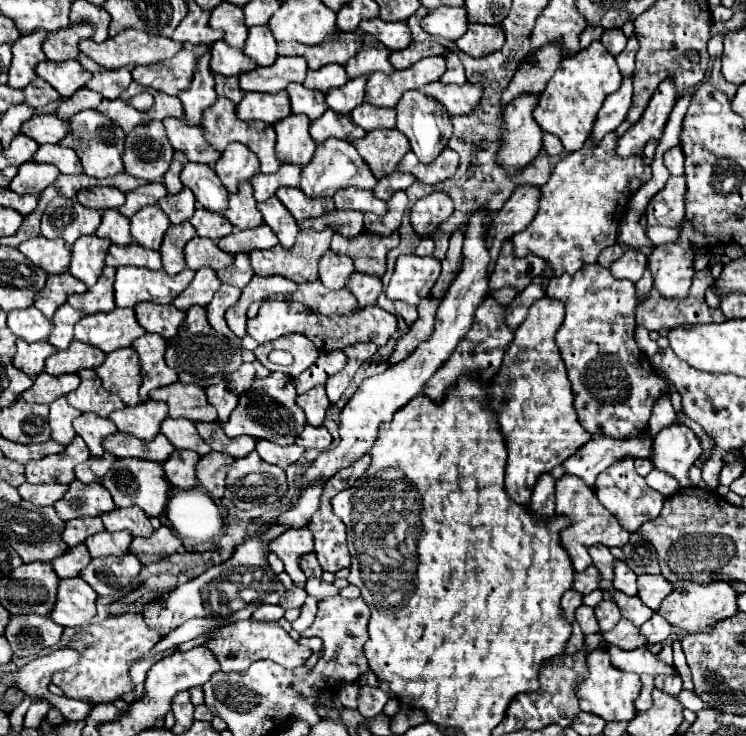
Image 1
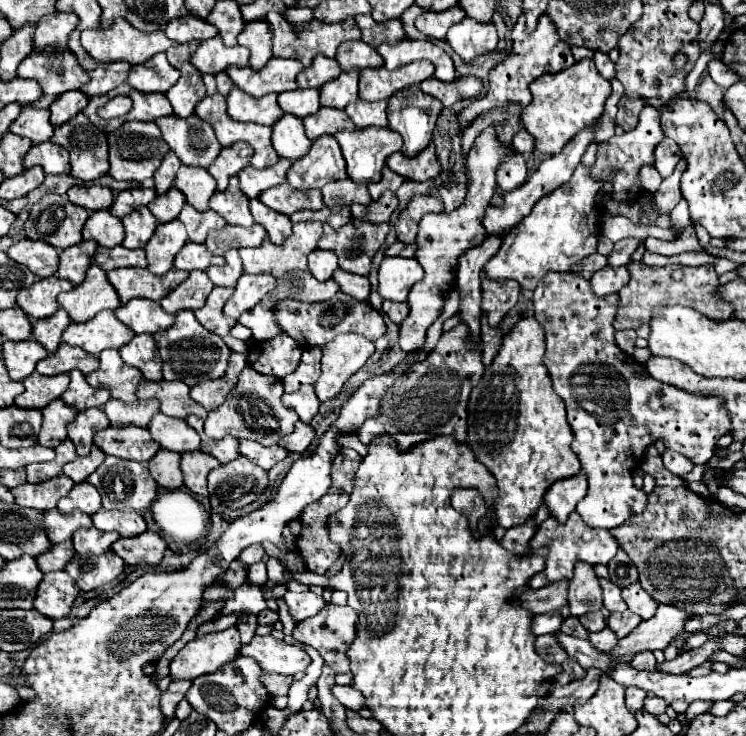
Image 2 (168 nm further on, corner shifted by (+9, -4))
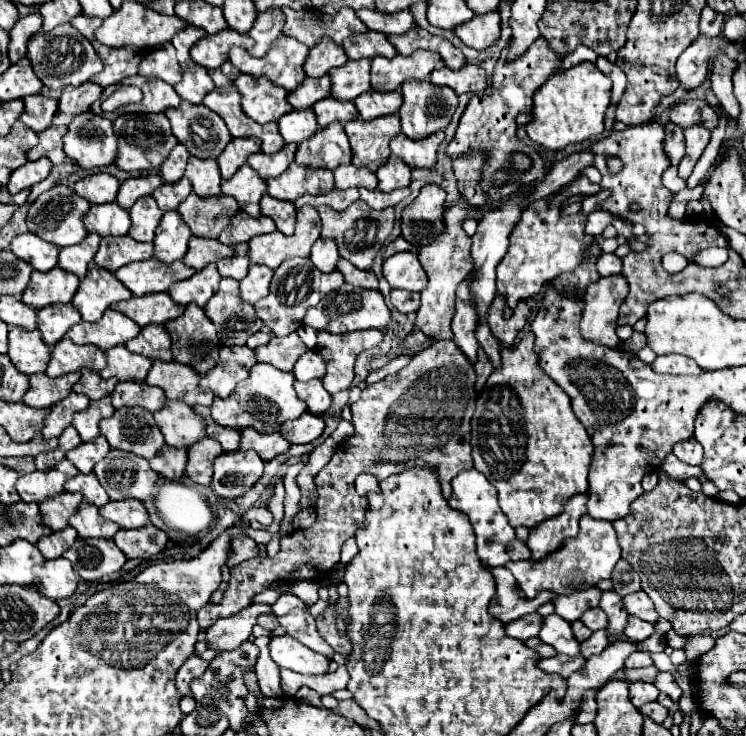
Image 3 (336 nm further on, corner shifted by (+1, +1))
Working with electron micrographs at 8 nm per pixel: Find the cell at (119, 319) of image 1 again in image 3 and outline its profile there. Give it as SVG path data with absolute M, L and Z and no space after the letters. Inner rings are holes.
M107 309L103 313L103 317L99 321L95 321L95 323L81 321L81 323L73 325L69 329L67 337L73 343L77 343L77 345L91 343L91 345L97 345L99 349L107 351L107 349L111 349L115 345L123 345L129 339L137 337L139 331L141 331L141 327L135 321L131 321L129 317L125 317L123 313Z

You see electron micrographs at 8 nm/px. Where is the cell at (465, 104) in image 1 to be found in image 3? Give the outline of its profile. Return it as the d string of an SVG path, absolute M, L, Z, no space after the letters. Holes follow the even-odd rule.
M463 65L463 69L457 69L457 71L453 71L449 67L441 67L431 73L431 81L435 85L447 85L457 95L461 95L461 93L475 91L479 87L479 83L483 81L483 75L485 75L485 71L477 65Z

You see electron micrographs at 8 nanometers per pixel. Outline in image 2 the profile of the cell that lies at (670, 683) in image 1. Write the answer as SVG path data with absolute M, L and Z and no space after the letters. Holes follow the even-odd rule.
M647 694L647 698L645 698L645 710L649 710L655 716L659 716L661 712L665 712L665 708L667 708L667 702L663 698L657 698L655 694Z

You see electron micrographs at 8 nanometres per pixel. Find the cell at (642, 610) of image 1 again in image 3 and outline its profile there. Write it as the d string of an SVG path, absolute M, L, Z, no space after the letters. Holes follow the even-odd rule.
M629 617L627 621L627 627L625 627L625 637L633 639L633 643L639 643L639 641L645 641L653 635L653 625L647 623L647 621L641 621L637 617Z

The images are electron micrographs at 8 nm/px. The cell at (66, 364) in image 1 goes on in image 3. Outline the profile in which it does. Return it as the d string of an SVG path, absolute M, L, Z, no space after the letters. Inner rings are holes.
M63 337L53 347L45 373L49 377L61 377L65 373L81 371L85 367L99 373L105 365L107 365L107 359L101 349L97 349L95 345L73 345L73 341Z

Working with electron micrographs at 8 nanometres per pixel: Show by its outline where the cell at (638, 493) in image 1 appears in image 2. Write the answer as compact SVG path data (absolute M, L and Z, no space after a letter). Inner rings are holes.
M553 272L547 274L535 288L533 304L535 318L545 328L545 366L553 380L555 392L565 402L567 422L573 430L571 448L579 456L581 468L589 478L589 492L577 504L577 512L581 514L583 522L593 528L617 528L627 522L629 516L641 514L645 510L647 494L635 488L631 478L633 466L639 464L645 448L663 438L667 448L681 452L693 464L705 464L713 456L715 442L729 430L727 410L721 398L693 396L675 386L667 386L663 382L657 382L655 378L649 378L649 374L645 374L645 366L617 346L613 320L619 306L619 294L595 296L595 292L591 290L591 282L581 274Z

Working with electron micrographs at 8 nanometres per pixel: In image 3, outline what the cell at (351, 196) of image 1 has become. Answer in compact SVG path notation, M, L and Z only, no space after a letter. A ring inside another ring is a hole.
M341 165L343 169L343 185L353 185L353 187L365 187L365 189L375 189L377 187L377 177L373 171L365 167L355 167L355 165Z

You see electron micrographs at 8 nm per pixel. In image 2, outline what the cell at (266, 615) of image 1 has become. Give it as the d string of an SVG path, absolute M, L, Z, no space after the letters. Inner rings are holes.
M241 614L241 616L239 616L235 628L239 630L239 634L241 634L241 642L243 642L243 644L251 642L251 638L255 636L257 626L259 626L257 616L251 616L251 614Z

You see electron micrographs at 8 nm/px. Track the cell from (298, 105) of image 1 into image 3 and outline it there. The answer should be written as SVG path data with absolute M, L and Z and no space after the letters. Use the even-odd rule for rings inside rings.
M323 75L323 77L305 77L301 81L301 85L289 93L287 101L293 105L293 109L309 109L313 107L317 101L329 97L329 89L331 89L331 77Z

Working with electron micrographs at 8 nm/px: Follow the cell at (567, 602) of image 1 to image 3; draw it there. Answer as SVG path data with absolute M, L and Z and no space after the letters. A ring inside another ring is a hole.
M539 613L521 617L521 619L505 625L505 633L513 639L519 639L519 641L525 641L529 637L537 637L539 629L541 629L541 615Z

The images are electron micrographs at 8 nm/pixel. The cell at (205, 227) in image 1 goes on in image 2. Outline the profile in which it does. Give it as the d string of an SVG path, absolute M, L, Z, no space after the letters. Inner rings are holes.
M189 204L183 206L183 210L181 210L181 214L179 214L179 220L185 224L191 242L205 242L209 230L213 230L213 228L223 228L223 226L225 226L225 220L223 220L219 214L213 214L213 210L197 212L197 210L195 210L193 206L189 206Z

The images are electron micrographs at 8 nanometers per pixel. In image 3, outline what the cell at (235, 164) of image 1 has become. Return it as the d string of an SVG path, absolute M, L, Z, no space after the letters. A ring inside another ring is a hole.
M237 137L237 139L229 141L225 151L217 159L223 179L233 177L233 173L247 161L247 157L251 153L257 153L257 151L259 151L259 143L255 139L251 139L251 137Z

